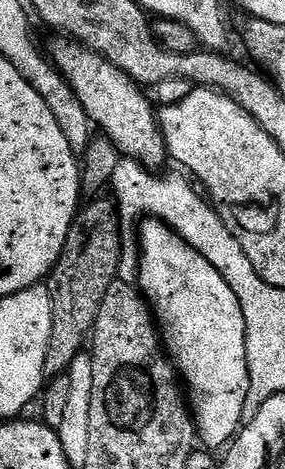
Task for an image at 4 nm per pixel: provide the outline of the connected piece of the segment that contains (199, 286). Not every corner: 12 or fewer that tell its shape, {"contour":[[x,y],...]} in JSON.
{"contour":[[137,226],[141,290],[208,450],[249,395],[247,324],[217,267]]}

